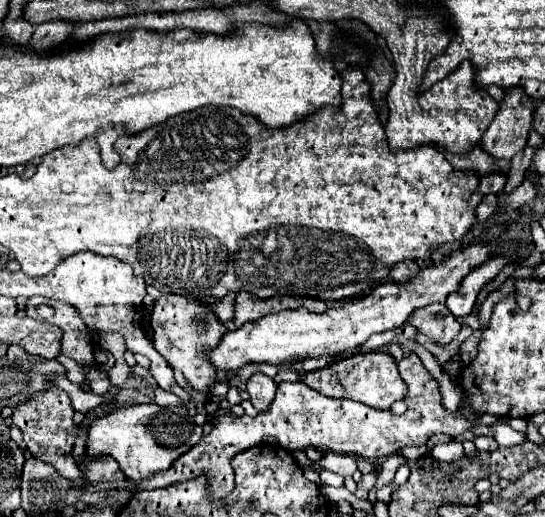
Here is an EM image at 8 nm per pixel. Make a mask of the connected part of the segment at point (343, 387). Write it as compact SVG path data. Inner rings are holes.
M368 352L368 354L354 354L350 358L334 360L330 366L322 370L312 370L304 376L304 384L308 384L312 390L330 396L330 398L348 398L354 402L368 404L372 408L388 410L396 400L406 398L406 384L398 374L398 364L392 354L388 352Z

